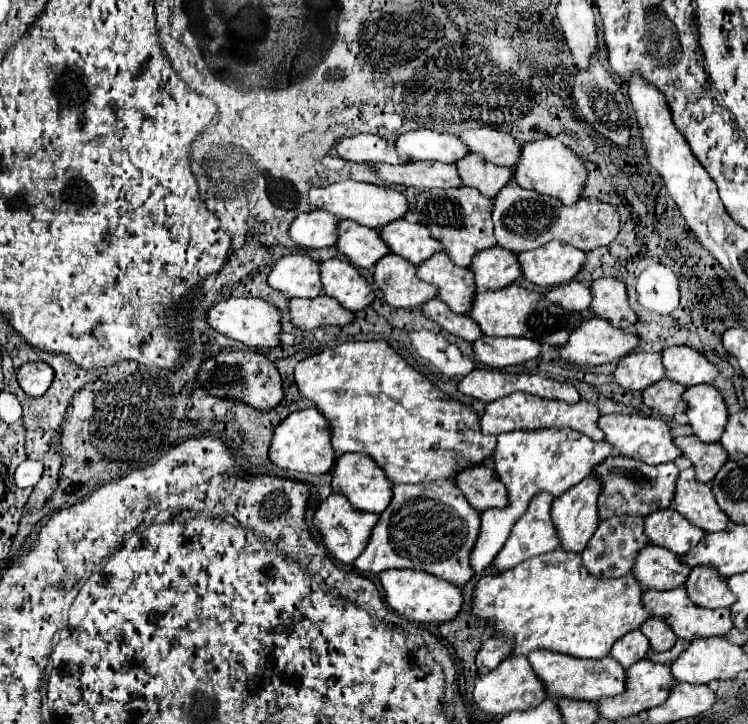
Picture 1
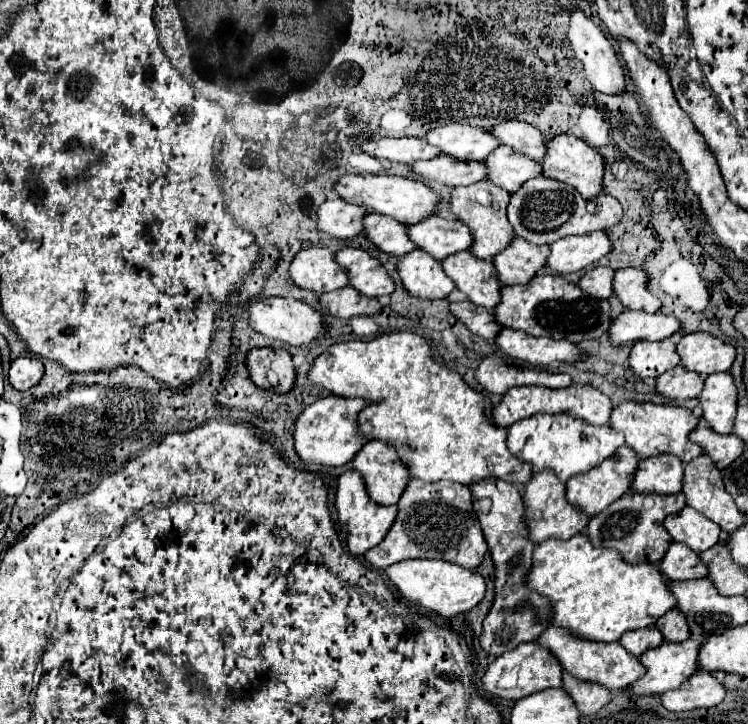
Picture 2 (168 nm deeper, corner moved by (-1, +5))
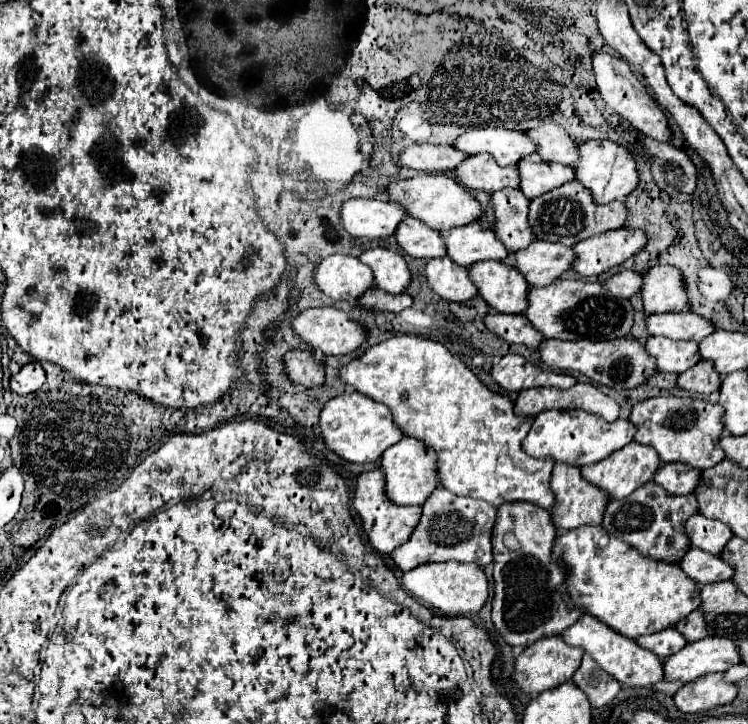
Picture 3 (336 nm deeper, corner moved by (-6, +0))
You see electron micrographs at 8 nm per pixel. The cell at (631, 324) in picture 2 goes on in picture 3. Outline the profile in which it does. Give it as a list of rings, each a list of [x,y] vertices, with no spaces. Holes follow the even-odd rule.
[[[694,311],[648,315],[646,327],[652,335],[664,335],[670,339],[694,339],[694,341],[702,341],[706,335],[716,331],[716,327],[706,317]]]

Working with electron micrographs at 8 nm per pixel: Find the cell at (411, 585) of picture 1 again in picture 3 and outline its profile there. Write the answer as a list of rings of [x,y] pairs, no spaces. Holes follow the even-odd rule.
[[[446,561],[446,563],[418,565],[416,569],[404,573],[402,585],[410,595],[422,599],[428,607],[440,609],[440,613],[450,615],[450,617],[454,617],[454,615],[476,615],[484,607],[484,603],[490,595],[484,569],[478,567],[476,563]]]

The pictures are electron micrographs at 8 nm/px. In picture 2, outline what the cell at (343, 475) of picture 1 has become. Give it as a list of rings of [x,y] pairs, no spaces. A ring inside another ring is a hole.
[[[379,440],[367,442],[355,454],[351,464],[365,480],[367,494],[373,502],[383,506],[397,504],[409,482],[409,470],[399,460],[395,448]]]

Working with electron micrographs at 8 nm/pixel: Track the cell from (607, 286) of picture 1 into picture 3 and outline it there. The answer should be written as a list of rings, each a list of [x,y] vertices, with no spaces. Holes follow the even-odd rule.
[[[656,265],[644,275],[642,299],[646,313],[670,313],[690,309],[682,271],[672,265]]]

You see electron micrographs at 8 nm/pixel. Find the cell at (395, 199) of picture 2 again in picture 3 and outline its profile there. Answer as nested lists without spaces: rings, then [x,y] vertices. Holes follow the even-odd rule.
[[[418,175],[406,181],[396,181],[386,191],[390,201],[400,203],[408,215],[418,217],[436,231],[450,231],[454,227],[474,223],[474,219],[480,219],[484,213],[480,201],[450,175]]]

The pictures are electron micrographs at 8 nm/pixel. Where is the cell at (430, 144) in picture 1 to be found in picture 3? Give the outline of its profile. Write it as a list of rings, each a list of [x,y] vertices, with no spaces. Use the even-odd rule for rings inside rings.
[[[500,127],[468,131],[466,135],[458,137],[454,147],[464,151],[466,155],[490,153],[496,159],[496,163],[502,167],[516,165],[518,159],[524,159],[526,155],[538,151],[538,145],[526,133],[508,131]]]

